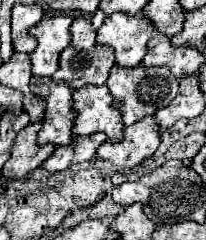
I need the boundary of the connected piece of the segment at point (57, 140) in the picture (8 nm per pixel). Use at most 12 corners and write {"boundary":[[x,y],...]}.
{"boundary":[[32,77],[46,101],[38,145],[72,139],[72,91],[64,81]]}

